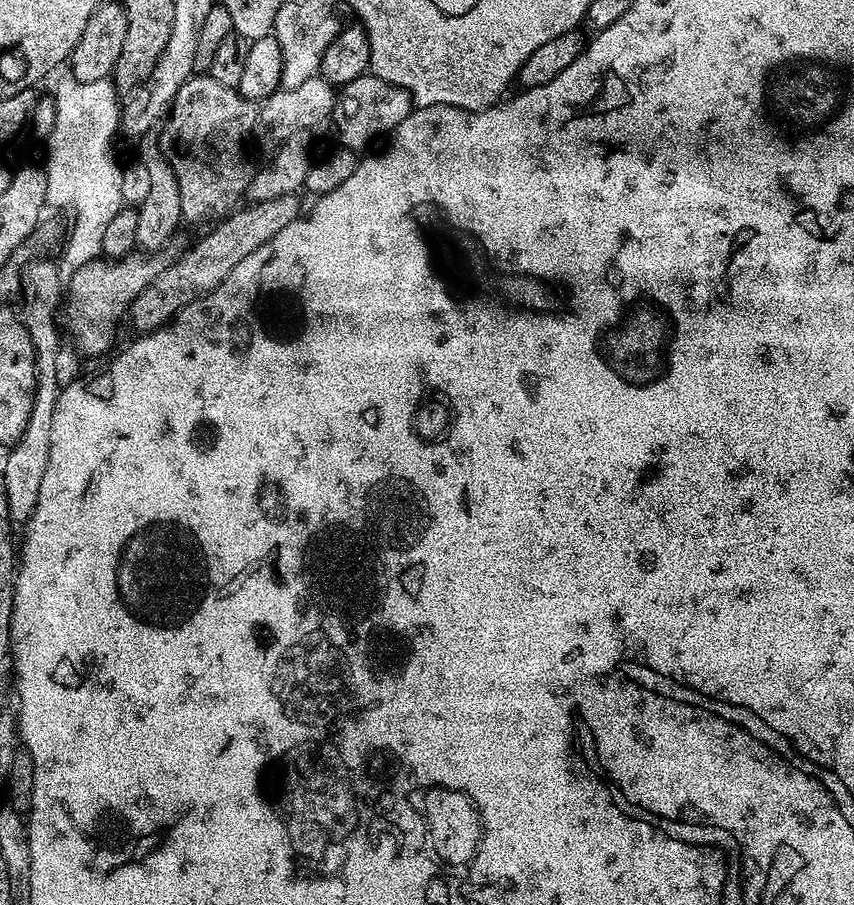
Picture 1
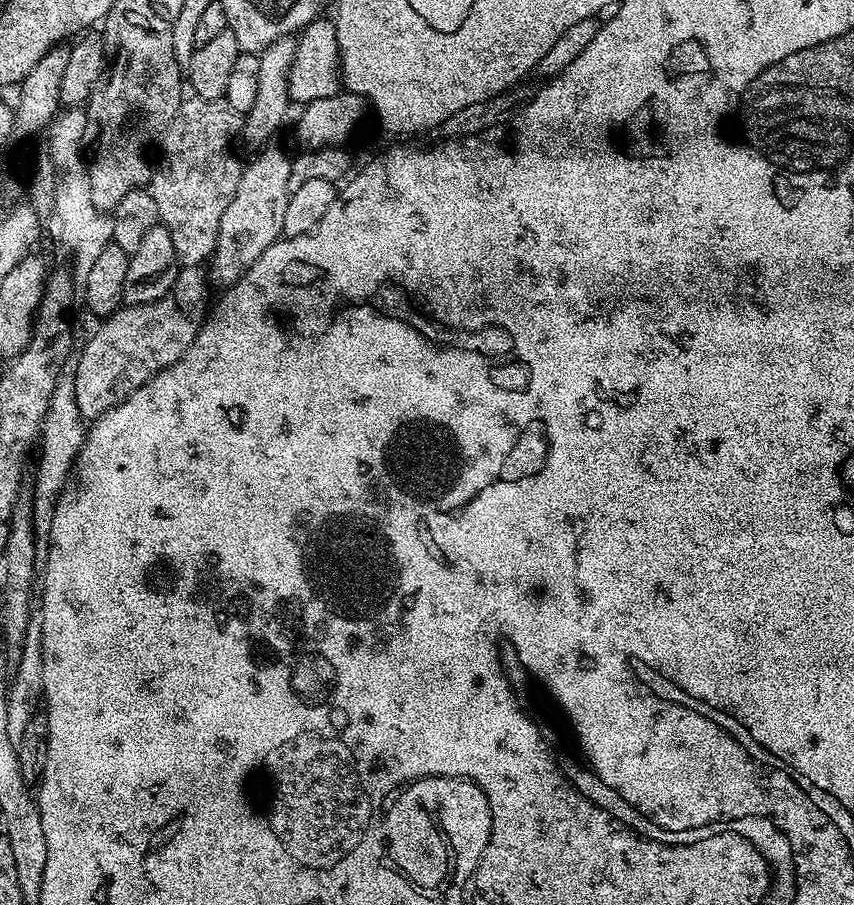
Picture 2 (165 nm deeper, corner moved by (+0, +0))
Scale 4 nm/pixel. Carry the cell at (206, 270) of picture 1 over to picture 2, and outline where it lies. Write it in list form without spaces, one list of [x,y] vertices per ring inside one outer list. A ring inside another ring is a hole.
[[[184,266],[177,271],[174,286],[166,294],[162,294],[158,302],[121,306],[112,315],[99,321],[96,333],[85,342],[84,349],[80,352],[80,361],[74,367],[76,401],[85,421],[91,422],[102,413],[109,412],[126,400],[131,392],[138,390],[147,380],[154,378],[162,369],[169,368],[174,362],[178,362],[178,358],[182,358],[182,354],[186,354],[209,311],[208,288],[210,289],[210,280],[203,267]]]

